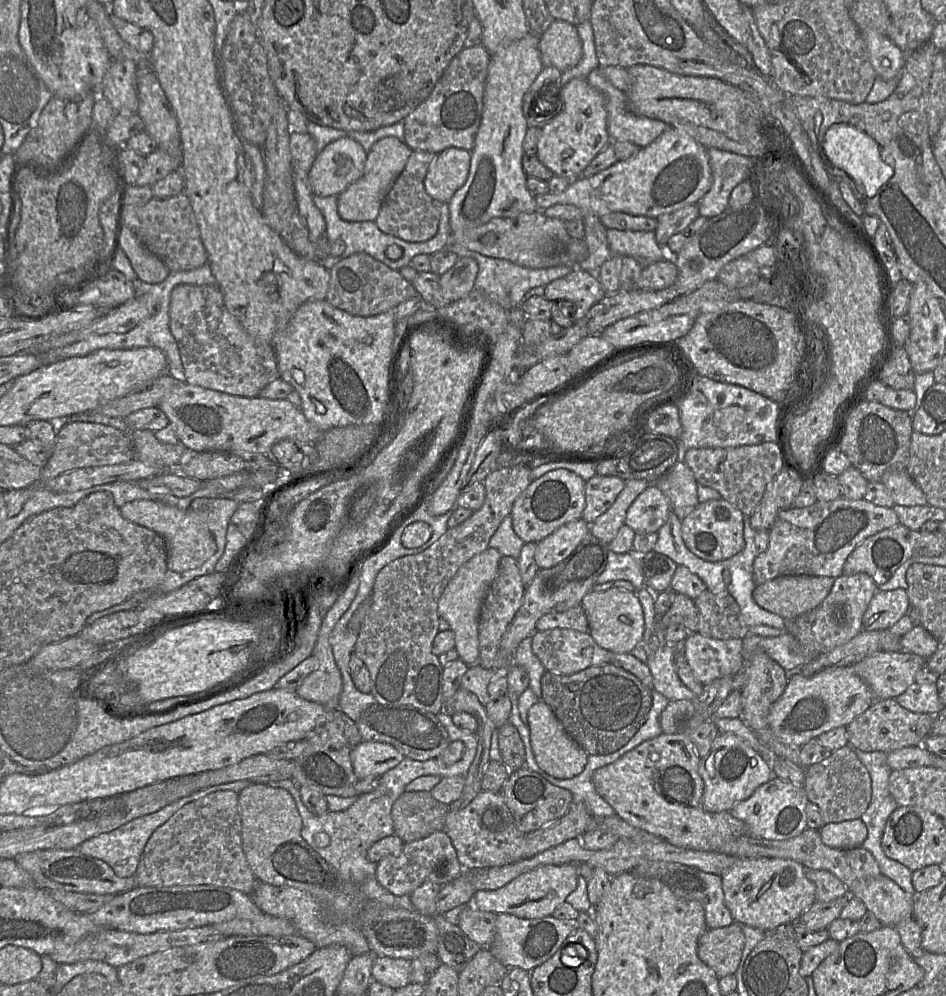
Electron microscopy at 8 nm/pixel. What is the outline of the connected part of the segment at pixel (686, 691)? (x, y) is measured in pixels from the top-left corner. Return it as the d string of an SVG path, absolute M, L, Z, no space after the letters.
M664 635L663 646L660 646L655 652L647 656L646 665L649 667L653 678L652 689L662 694L669 701L676 700L695 701L697 697L693 694L693 692L689 688L687 688L681 682L680 678L677 675L674 665L674 654L675 647L665 642Z

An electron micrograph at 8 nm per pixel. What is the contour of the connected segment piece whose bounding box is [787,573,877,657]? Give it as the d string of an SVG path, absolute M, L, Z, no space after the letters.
M866 573L841 575L835 578L831 591L824 601L813 610L804 613L791 621L787 621L787 631L792 634L805 649L811 651L814 657L827 653L835 647L845 644L857 636L862 630L862 617L871 599L877 592L877 585Z

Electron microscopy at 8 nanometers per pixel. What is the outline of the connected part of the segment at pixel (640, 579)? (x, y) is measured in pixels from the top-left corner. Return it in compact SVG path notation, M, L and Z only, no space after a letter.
M609 550L605 570L598 576L595 584L616 580L631 582L636 588L636 594L644 588L645 579L640 566L640 556L632 551L619 554Z

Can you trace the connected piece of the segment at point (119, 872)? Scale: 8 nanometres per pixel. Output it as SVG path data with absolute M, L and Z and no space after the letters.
M240 780L236 782L212 786L204 790L197 791L187 797L179 799L174 803L173 802L169 803L153 813L134 818L110 832L101 833L92 838L89 838L80 844L78 849L82 853L97 858L108 864L118 877L121 878L132 877L135 875L137 871L144 847L148 839L150 838L151 834L154 832L155 829L164 824L172 815L174 815L183 806L185 806L190 802L199 800L209 794L220 791L233 791L236 793L241 793L251 784L260 784L260 783L251 783L247 780Z

